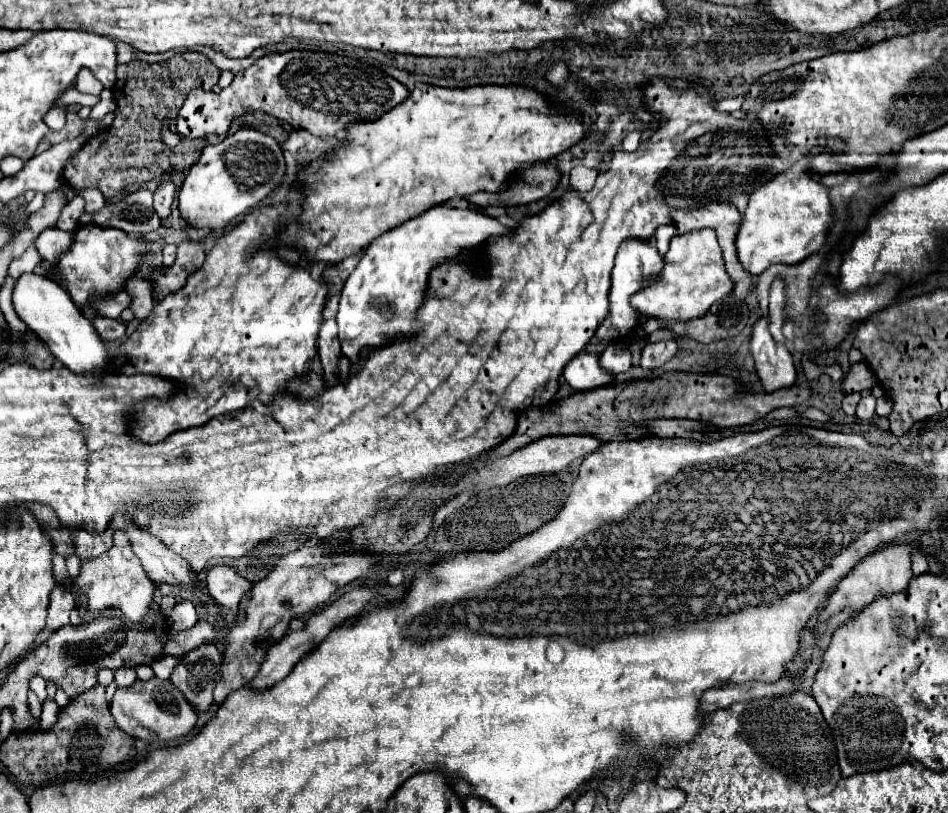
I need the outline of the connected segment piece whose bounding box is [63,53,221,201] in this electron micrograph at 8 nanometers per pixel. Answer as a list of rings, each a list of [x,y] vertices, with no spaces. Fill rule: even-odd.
[[[187,53],[183,55],[183,59],[177,65],[177,71],[171,71],[171,59],[163,61],[163,63],[145,63],[145,61],[131,61],[127,65],[119,65],[117,67],[117,81],[113,85],[113,99],[117,103],[115,109],[115,119],[111,123],[111,131],[113,133],[97,133],[95,137],[91,137],[77,155],[71,157],[71,161],[65,167],[65,181],[81,191],[85,187],[97,187],[107,201],[115,201],[117,197],[121,197],[125,191],[131,191],[131,185],[141,185],[145,181],[151,179],[161,179],[163,175],[171,173],[171,171],[189,171],[191,165],[195,165],[201,157],[201,151],[205,147],[203,141],[181,141],[177,147],[165,147],[159,139],[159,131],[163,129],[163,119],[175,119],[183,101],[187,99],[191,89],[211,89],[213,85],[217,85],[221,71],[203,55],[199,53]]]

